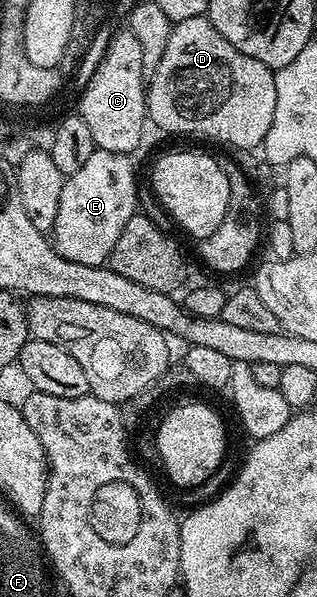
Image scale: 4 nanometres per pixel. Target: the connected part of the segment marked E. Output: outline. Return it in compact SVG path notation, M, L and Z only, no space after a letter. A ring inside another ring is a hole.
M95 149L93 156L89 156L88 162L78 172L64 177L61 208L53 231L53 245L62 258L90 266L102 266L110 259L113 244L117 244L117 236L121 236L121 228L125 228L129 216L137 213L138 206L135 205L139 202L139 186L135 183L135 166L131 161L128 155Z

